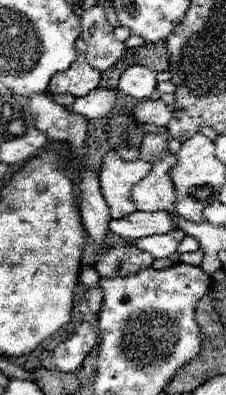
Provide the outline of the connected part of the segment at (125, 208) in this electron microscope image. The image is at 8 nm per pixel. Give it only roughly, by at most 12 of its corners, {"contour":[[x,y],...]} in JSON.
{"contour":[[102,159],[100,187],[112,217],[136,211],[132,187],[150,173],[146,161]]}

